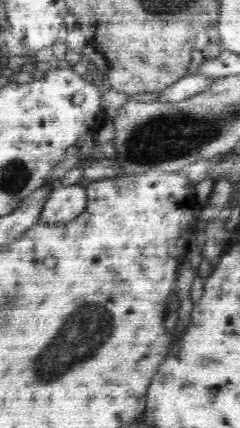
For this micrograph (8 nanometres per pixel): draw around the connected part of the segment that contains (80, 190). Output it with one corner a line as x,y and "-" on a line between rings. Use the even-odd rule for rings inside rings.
78,183
68,186
61,184
50,193
39,221
54,224
70,222
84,212
87,202
84,187
80,187

